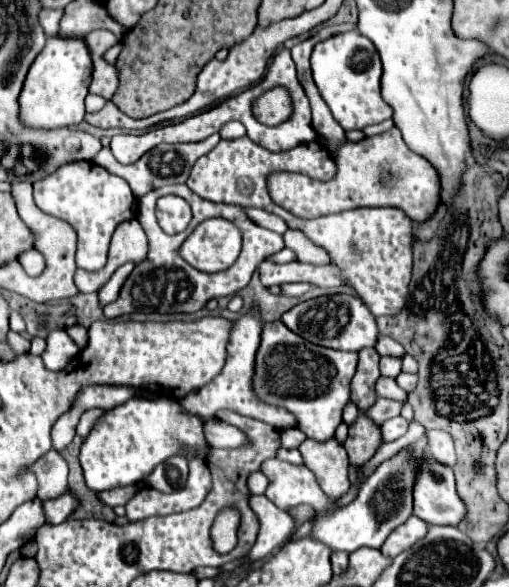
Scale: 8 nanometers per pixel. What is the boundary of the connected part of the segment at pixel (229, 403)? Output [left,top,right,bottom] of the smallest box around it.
[180,311,296,431]

